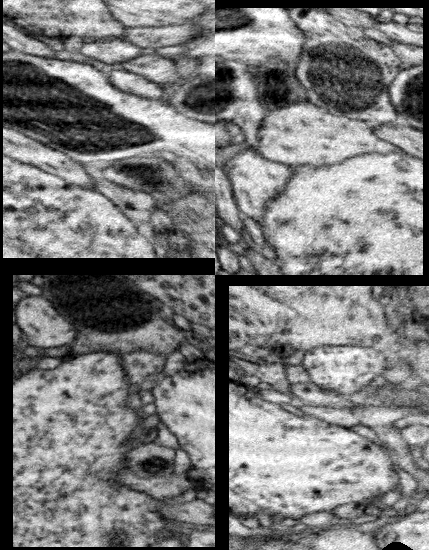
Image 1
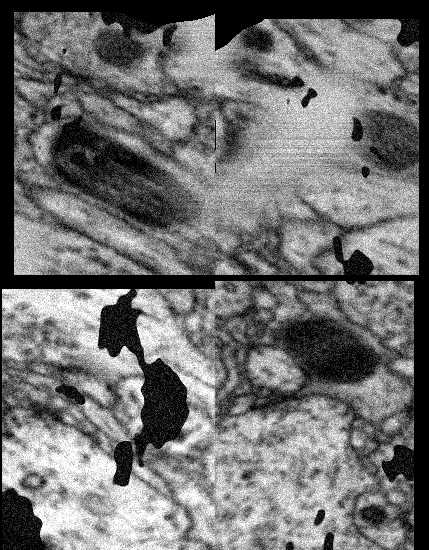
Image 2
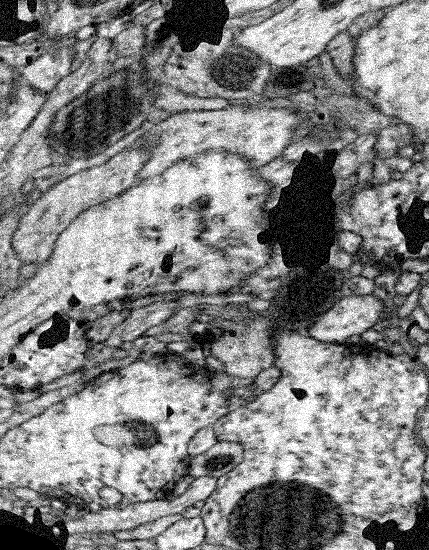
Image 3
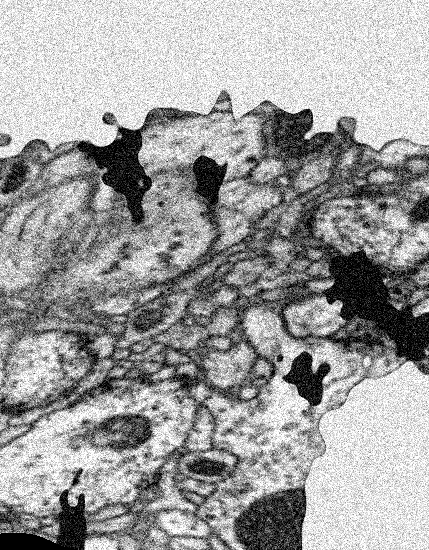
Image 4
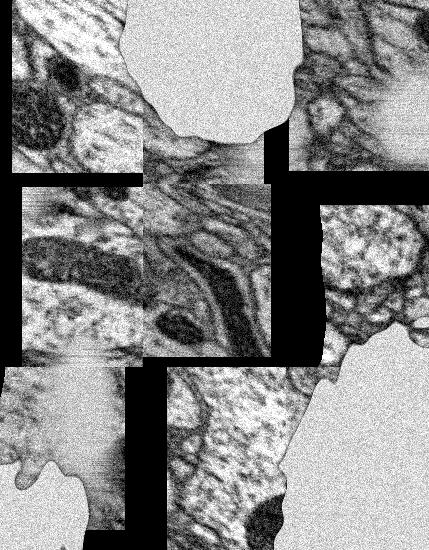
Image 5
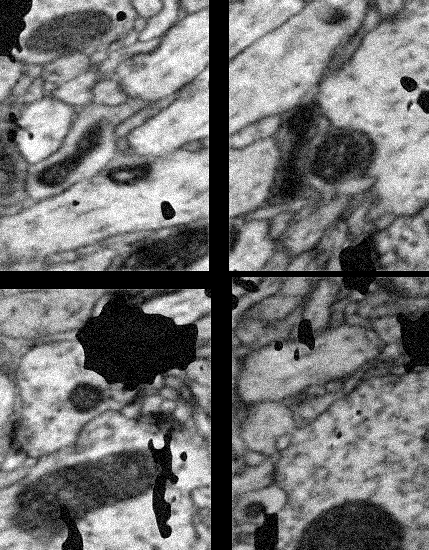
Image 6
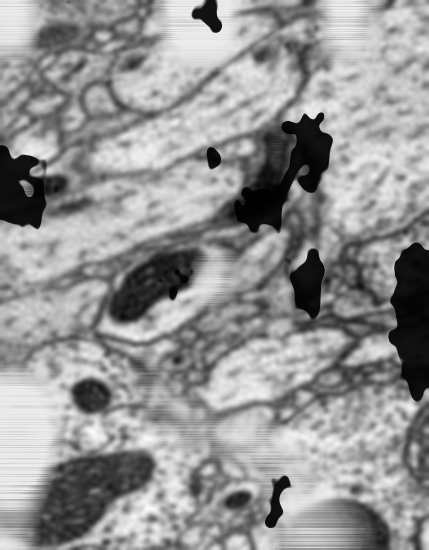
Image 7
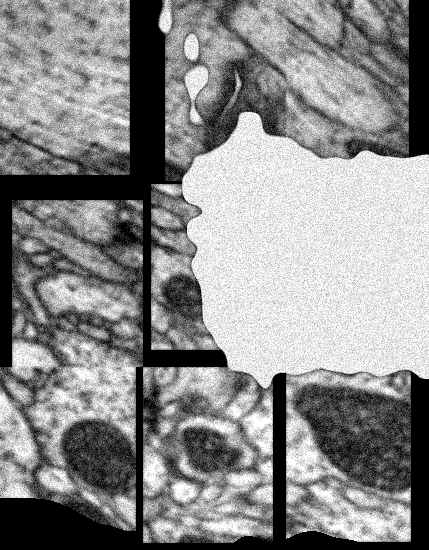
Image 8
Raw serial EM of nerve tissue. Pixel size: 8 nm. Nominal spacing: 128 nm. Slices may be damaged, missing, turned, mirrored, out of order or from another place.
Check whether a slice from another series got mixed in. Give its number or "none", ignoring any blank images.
none

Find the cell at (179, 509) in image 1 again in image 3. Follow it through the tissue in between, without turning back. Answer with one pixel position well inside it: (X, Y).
(153, 530)

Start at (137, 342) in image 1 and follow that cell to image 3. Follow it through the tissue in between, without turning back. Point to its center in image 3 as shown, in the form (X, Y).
(247, 349)

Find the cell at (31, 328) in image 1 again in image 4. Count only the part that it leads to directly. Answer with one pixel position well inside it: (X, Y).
(319, 316)

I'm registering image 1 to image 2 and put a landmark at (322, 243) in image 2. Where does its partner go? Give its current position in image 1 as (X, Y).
(287, 199)

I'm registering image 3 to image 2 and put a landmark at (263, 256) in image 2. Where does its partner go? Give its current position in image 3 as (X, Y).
(359, 177)

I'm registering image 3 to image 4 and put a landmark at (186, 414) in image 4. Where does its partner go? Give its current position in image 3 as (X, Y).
(190, 415)

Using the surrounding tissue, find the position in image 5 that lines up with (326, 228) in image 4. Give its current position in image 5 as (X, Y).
(407, 239)

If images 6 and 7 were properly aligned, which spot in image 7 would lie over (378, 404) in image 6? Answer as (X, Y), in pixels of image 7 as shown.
(365, 399)

